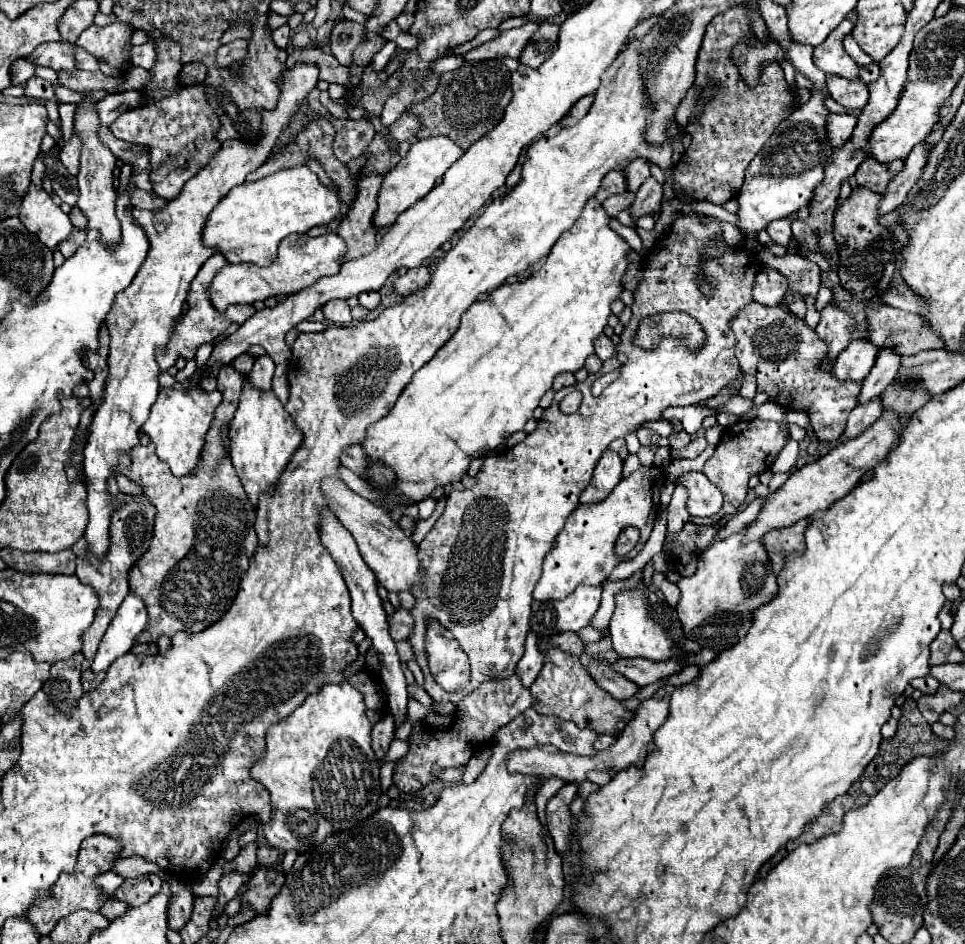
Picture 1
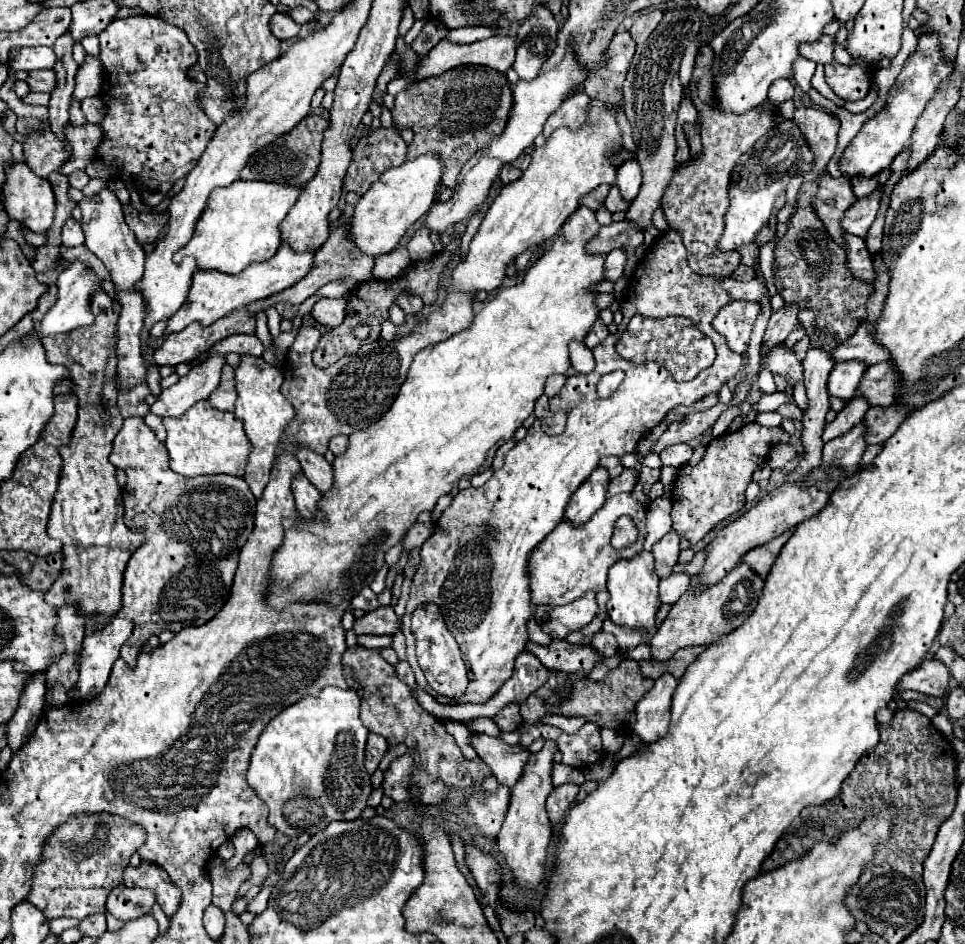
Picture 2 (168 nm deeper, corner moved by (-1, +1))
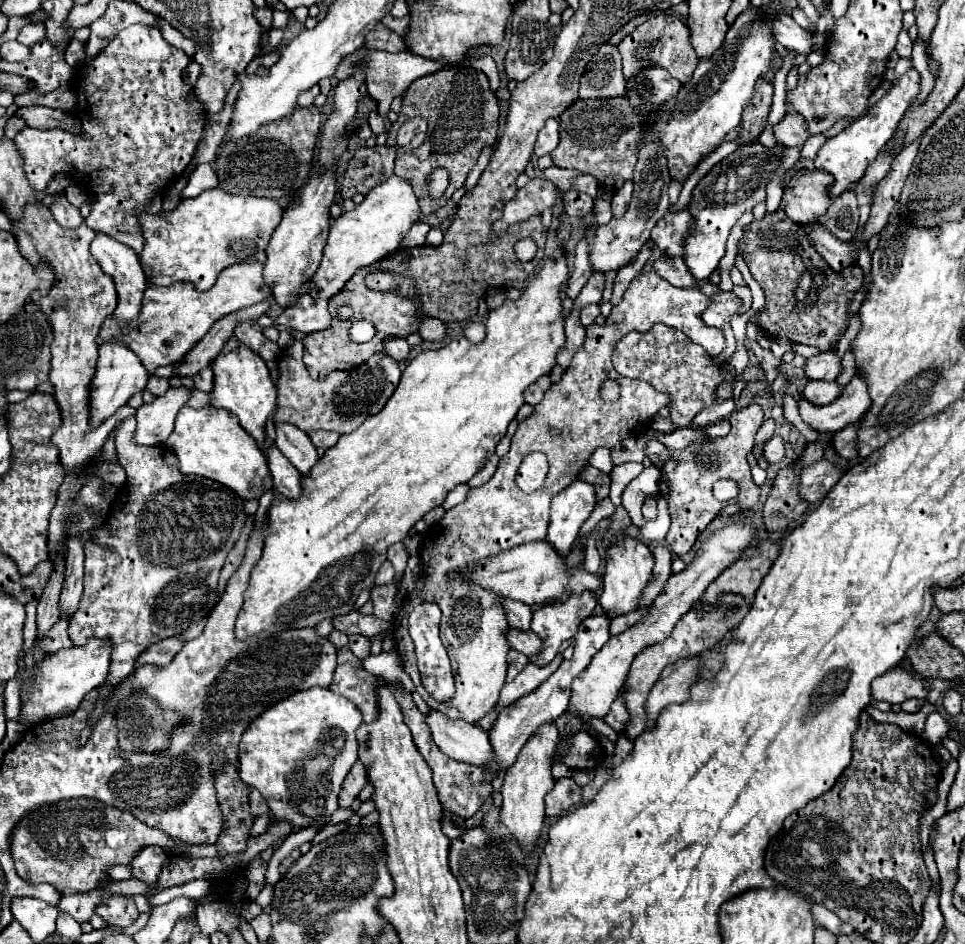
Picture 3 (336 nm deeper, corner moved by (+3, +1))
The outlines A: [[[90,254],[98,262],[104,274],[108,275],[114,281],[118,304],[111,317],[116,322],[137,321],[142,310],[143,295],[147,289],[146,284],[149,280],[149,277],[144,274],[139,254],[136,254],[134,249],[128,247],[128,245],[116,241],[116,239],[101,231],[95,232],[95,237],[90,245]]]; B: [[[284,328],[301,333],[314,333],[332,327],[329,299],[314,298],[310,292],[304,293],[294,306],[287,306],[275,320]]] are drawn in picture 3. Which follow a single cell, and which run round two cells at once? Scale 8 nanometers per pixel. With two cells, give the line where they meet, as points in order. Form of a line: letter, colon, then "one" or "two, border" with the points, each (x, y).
A: one
B: one

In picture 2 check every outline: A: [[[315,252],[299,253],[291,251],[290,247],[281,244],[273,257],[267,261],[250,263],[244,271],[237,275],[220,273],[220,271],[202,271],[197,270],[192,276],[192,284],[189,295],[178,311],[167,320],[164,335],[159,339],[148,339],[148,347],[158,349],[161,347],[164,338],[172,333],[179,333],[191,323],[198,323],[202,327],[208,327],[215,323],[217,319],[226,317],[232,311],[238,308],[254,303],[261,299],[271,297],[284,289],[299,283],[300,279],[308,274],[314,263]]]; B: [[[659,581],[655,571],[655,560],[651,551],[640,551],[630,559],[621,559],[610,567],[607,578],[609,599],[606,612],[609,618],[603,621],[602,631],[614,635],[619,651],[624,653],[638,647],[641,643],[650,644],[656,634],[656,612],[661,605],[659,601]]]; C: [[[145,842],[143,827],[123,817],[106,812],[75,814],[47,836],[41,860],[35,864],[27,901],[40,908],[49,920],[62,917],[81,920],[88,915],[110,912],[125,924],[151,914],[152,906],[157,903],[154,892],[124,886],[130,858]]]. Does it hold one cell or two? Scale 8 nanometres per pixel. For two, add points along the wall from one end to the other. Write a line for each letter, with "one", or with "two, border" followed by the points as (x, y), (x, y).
A: one
B: two, border (608, 618), (616, 624), (640, 627), (645, 632), (642, 638), (643, 642)
C: two, border (123, 886), (116, 886), (110, 892), (105, 901), (107, 911)

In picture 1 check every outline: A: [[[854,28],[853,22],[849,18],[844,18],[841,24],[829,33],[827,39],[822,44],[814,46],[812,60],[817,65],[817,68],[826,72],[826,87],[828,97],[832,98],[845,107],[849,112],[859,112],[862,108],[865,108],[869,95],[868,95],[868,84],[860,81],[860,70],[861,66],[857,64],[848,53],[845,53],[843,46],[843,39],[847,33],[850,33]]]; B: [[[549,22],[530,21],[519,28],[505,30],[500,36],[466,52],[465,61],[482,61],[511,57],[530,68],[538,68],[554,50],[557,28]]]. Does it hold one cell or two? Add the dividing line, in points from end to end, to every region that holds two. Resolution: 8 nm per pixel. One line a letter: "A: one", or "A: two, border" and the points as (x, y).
A: two, border (826, 75), (835, 74), (847, 79), (859, 80)
B: two, border (540, 23), (536, 32), (525, 44), (519, 58)

